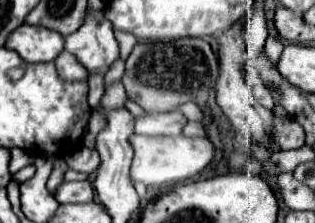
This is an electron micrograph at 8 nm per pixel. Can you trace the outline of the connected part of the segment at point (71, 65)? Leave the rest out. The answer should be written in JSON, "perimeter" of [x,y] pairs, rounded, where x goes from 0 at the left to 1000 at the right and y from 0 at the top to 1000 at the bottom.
{"perimeter":[[[210,224],[190,233],[190,251],[184,251],[184,269],[171,269],[171,287],[178,287],[178,323],[184,323],[190,359],[229,359],[229,368],[279,359],[279,341],[273,341],[273,323],[260,323],[260,296],[248,287],[248,269],[235,269],[235,251],[222,251],[222,233],[210,233]]]}

